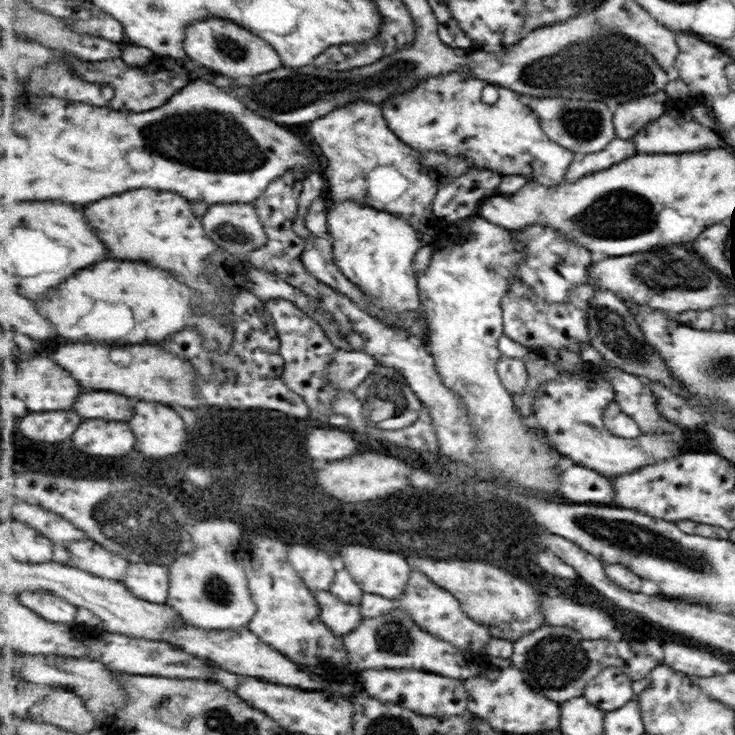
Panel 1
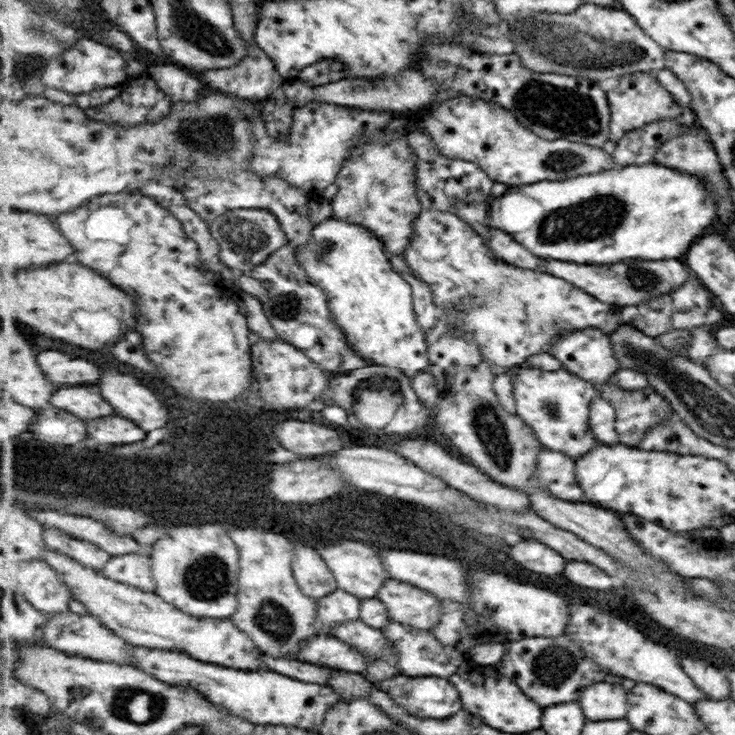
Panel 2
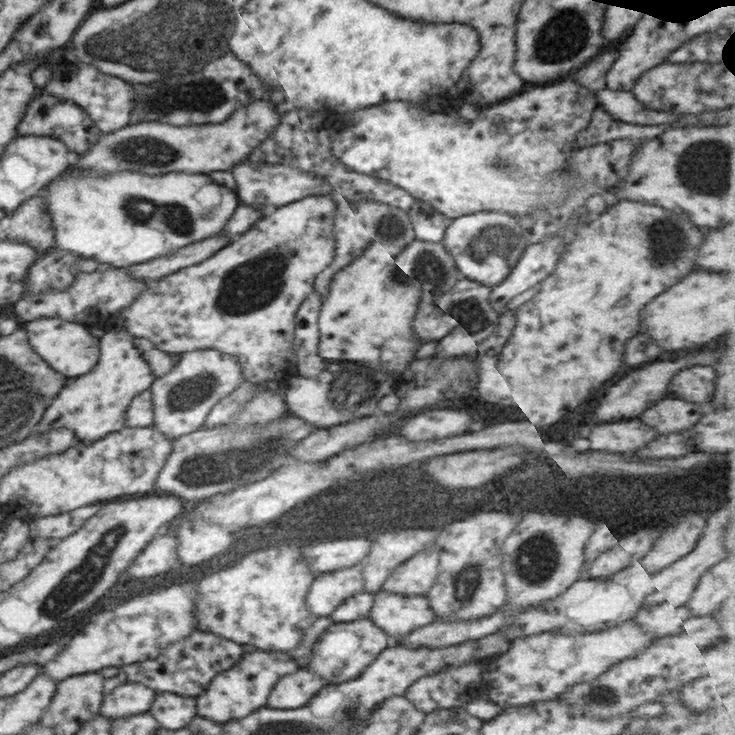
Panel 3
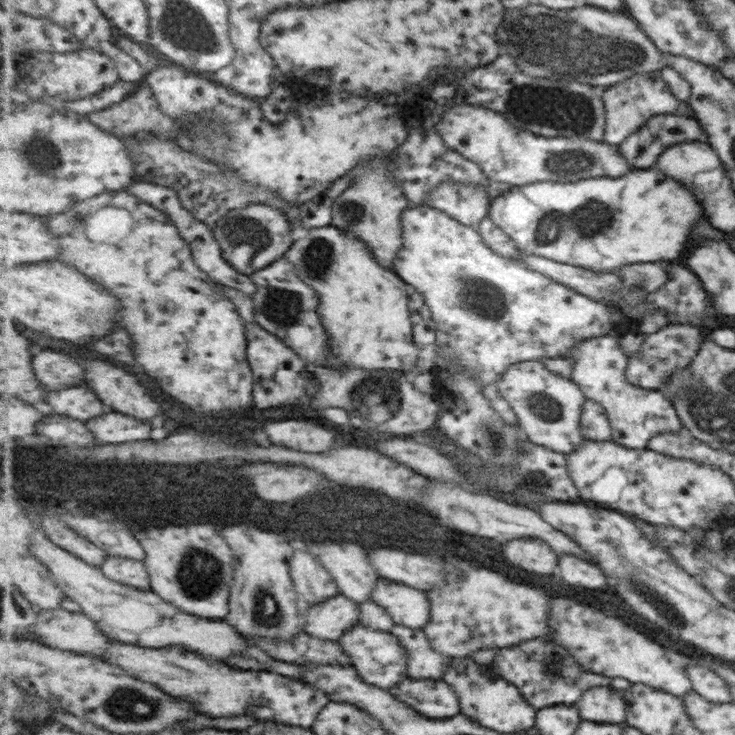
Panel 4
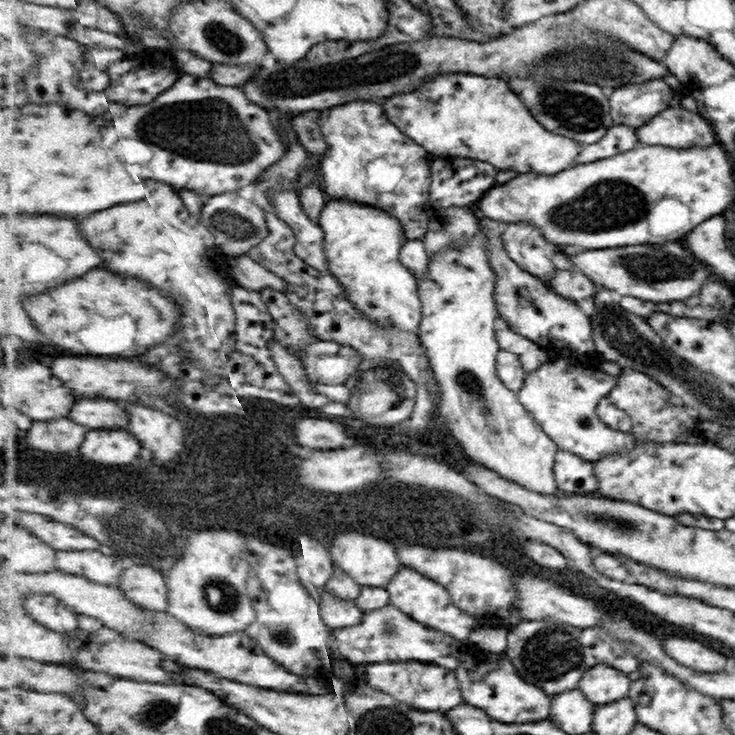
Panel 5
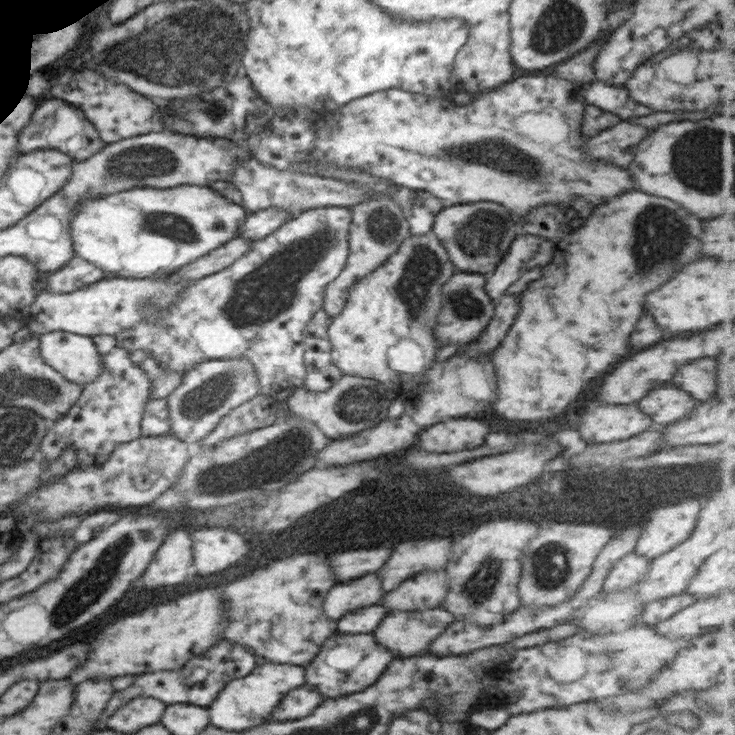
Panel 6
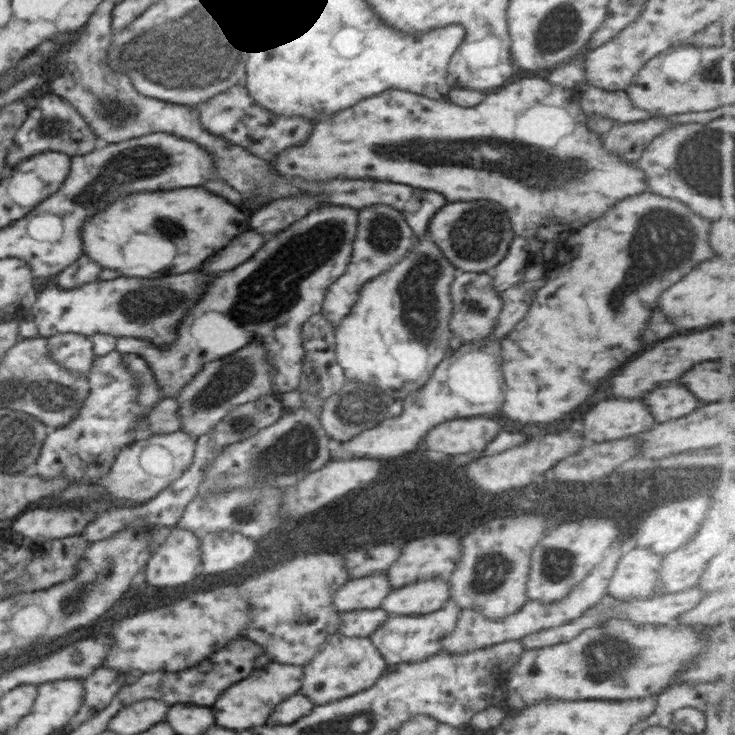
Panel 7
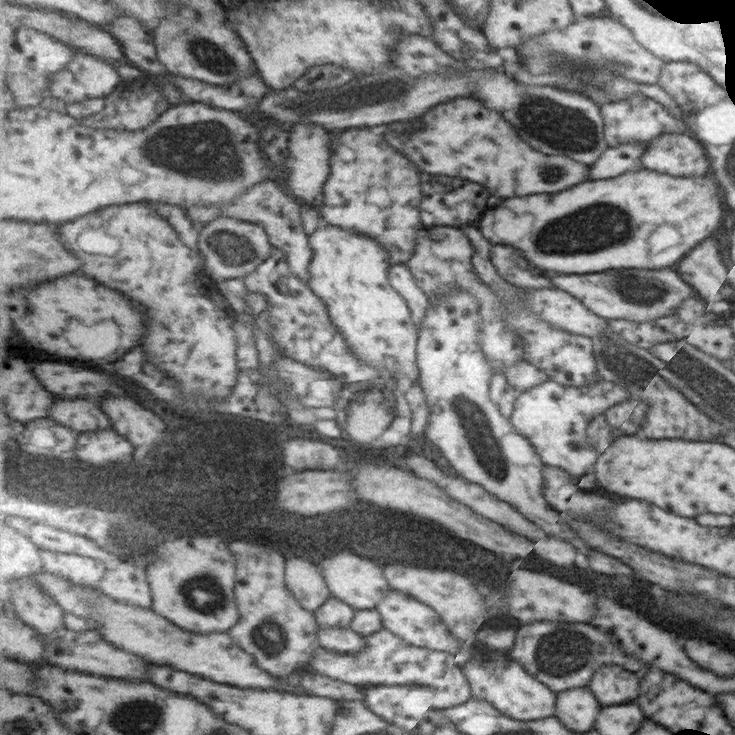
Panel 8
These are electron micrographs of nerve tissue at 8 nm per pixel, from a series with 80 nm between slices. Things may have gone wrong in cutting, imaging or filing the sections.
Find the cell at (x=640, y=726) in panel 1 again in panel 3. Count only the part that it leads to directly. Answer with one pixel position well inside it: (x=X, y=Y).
(x=129, y=733)

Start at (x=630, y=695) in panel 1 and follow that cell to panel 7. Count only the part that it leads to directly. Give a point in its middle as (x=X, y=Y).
(x=129, y=721)

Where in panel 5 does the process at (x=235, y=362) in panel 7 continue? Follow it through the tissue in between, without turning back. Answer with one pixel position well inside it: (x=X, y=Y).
(x=563, y=394)

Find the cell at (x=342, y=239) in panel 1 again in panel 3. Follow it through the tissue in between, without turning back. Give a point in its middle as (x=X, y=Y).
(x=365, y=318)

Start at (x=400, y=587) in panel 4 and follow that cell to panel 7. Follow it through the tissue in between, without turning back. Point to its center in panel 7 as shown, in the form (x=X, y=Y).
(x=365, y=592)

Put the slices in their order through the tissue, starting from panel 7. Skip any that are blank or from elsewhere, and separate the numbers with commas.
7, 6, 3, 4, 2, 8, 5, 1

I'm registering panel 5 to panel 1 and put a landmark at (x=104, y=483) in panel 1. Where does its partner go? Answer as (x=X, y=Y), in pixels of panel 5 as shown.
(x=108, y=492)

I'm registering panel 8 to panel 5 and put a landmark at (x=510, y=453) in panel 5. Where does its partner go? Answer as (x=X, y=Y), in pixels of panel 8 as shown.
(x=506, y=474)

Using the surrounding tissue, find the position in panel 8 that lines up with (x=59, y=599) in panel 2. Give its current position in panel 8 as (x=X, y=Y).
(x=51, y=611)

